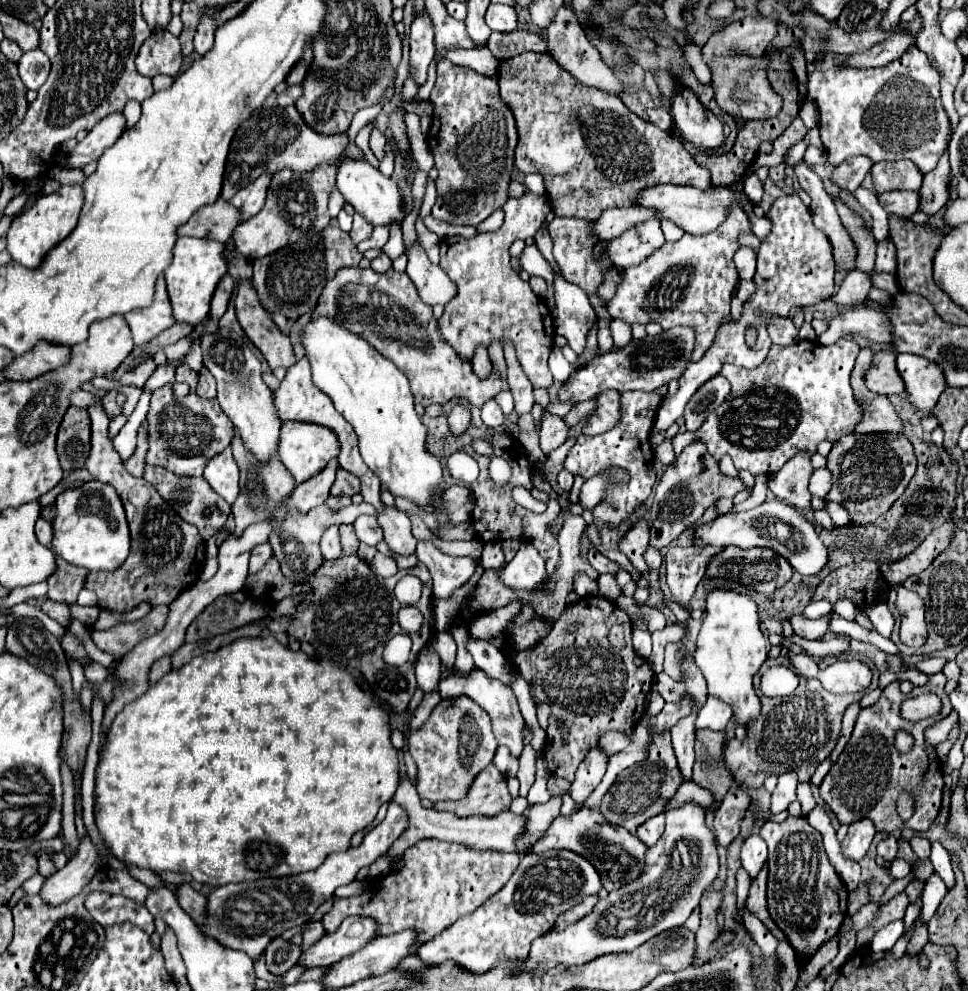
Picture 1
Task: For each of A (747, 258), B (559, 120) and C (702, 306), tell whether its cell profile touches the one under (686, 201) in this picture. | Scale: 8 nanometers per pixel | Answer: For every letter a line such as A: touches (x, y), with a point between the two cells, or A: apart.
A: apart
B: touches (672, 184)
C: touches (717, 226)

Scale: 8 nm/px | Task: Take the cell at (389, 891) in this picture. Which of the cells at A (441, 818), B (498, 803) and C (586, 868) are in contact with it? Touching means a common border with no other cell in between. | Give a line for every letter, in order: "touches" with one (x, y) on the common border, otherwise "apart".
A: touches (460, 844)
B: apart
C: touches (475, 910)

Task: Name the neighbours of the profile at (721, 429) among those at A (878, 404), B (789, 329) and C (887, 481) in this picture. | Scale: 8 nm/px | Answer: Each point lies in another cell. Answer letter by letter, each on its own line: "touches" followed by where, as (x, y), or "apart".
A: touches (853, 392)
B: touches (786, 345)
C: touches (842, 437)

